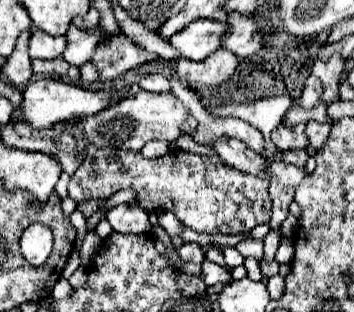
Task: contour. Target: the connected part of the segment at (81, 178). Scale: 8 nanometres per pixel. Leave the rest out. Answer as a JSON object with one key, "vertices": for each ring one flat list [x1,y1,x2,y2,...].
{"vertices":[[92,144,86,146,86,162,74,172,68,184,68,194,72,200,106,200,114,192,132,188,136,192,136,204,142,206,146,212,172,212,178,220,182,220,188,228,202,234,242,234,250,232,258,224,266,224,270,220,272,200,268,196,268,184,264,178,238,172,226,166,218,156,196,156,182,150,170,152,162,158,144,158,140,152,120,150,120,148,96,148]]}

